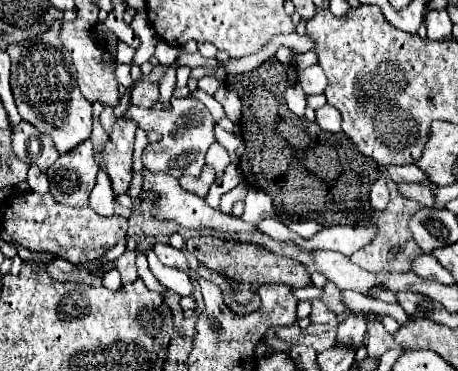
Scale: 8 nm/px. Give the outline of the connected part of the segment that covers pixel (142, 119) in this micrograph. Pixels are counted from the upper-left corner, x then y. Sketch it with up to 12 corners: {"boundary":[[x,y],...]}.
{"boundary":[[192,95],[170,111],[126,111],[162,141],[146,145],[150,171],[200,177],[216,121]]}

